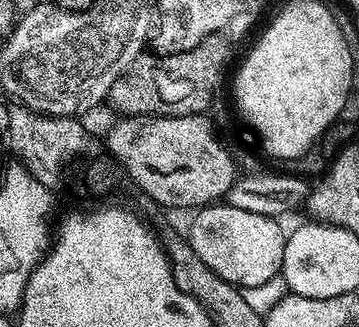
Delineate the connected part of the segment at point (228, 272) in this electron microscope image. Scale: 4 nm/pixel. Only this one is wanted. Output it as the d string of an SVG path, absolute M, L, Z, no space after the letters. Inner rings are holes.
M209 205L195 212L192 224L186 232L186 240L199 257L218 275L238 288L263 285L275 275L280 274L284 256L286 231L279 227L277 220L262 213L246 213L246 209L234 209L227 205Z

